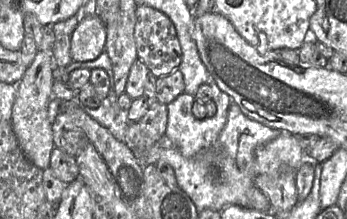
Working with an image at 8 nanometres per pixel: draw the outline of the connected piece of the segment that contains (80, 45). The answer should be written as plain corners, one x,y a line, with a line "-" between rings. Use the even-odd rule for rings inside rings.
86,16
74,30
70,53
74,62
91,61
105,51
106,28
96,16

